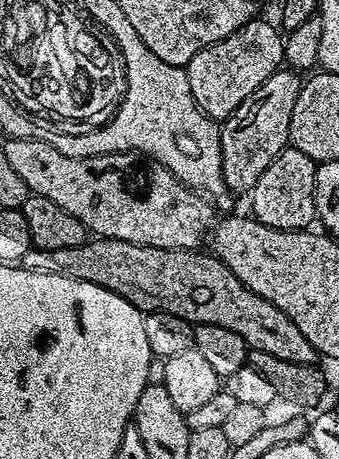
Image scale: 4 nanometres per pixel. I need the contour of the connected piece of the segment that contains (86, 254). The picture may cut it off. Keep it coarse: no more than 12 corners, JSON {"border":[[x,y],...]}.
{"border":[[91,237],[20,265],[137,310],[315,361],[308,336],[213,253]]}

